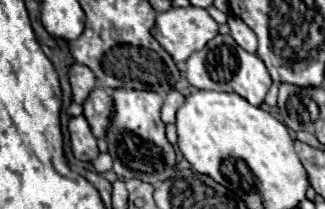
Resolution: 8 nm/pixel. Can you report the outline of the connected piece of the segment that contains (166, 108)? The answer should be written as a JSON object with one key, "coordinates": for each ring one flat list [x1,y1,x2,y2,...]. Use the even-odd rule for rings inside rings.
{"coordinates":[[170,90,170,92,166,94,166,100,164,100,162,110,160,110,160,114,162,114,162,122,164,122,164,124,174,122,176,110,182,106,182,102,184,102,184,96,182,96,178,90]]}

